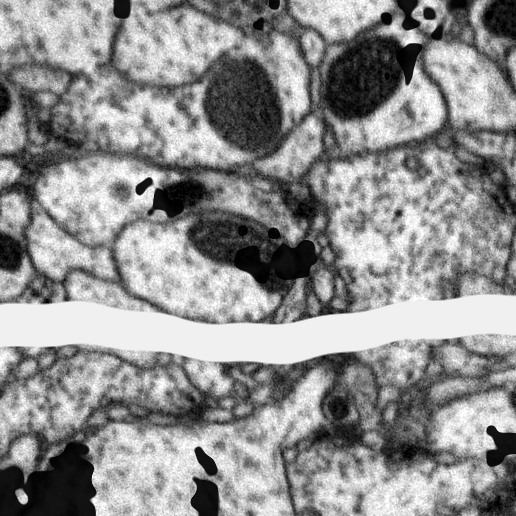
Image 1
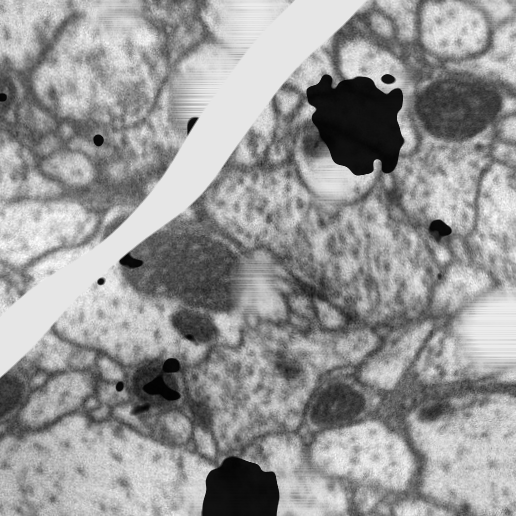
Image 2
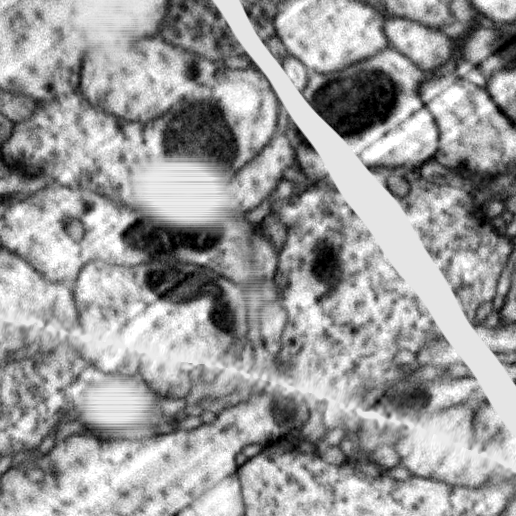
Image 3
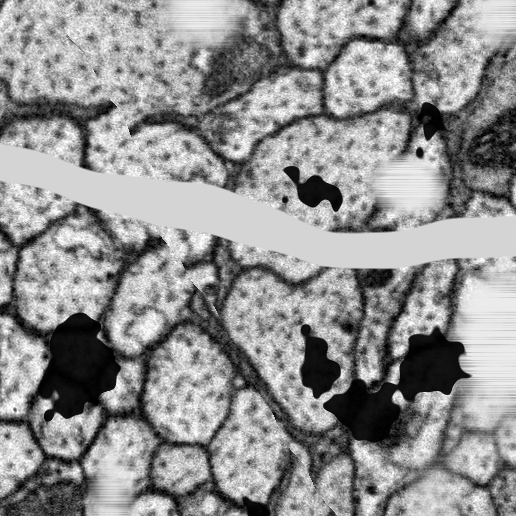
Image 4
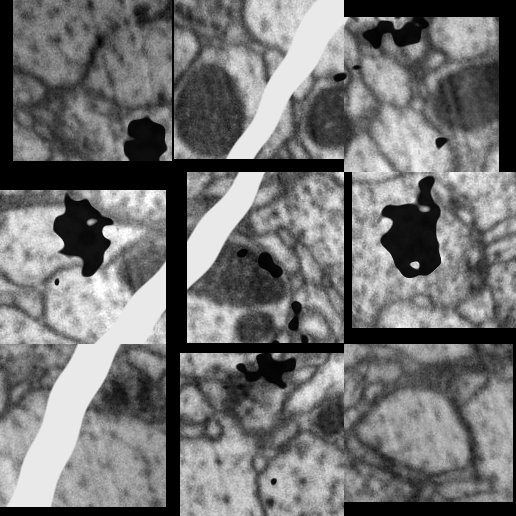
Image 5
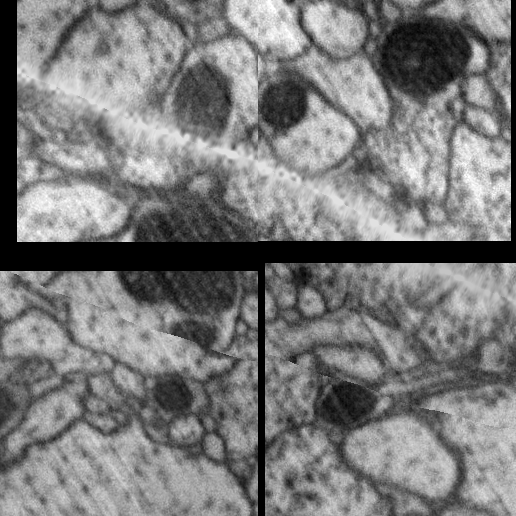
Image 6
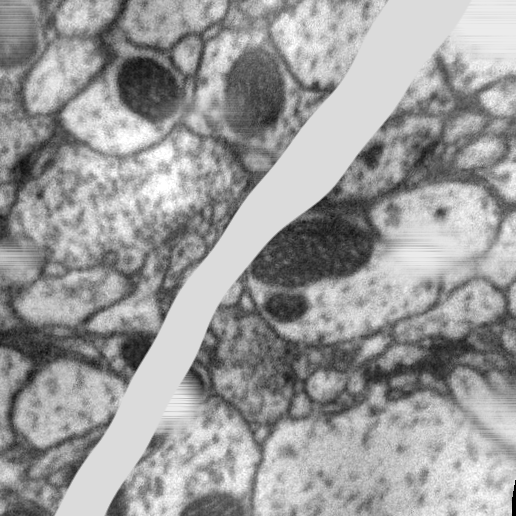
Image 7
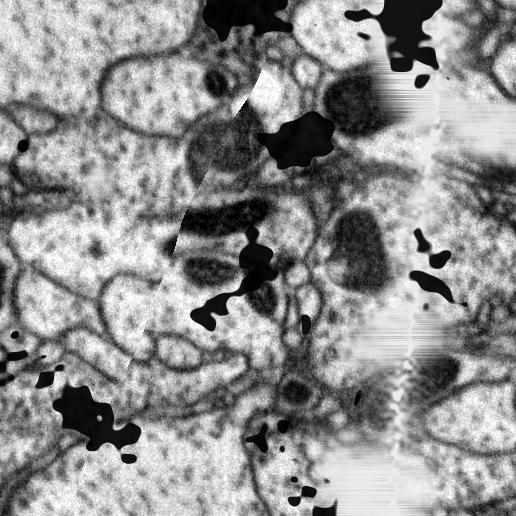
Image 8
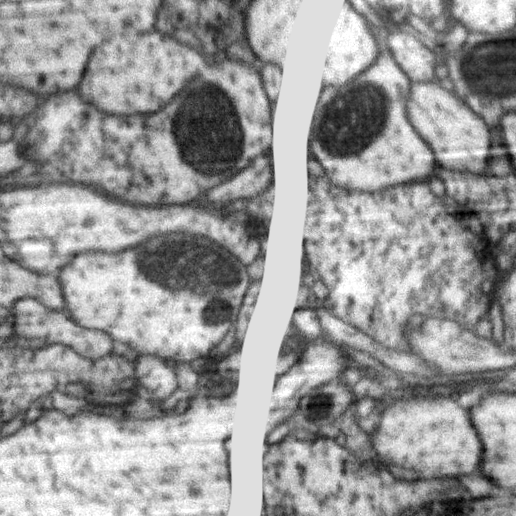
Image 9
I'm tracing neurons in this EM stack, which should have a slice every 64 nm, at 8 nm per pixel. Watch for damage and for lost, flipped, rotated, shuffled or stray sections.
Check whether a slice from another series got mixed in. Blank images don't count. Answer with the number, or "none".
4

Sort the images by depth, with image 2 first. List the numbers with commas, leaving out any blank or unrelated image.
2, 6, 7, 5, 9, 1, 3, 8

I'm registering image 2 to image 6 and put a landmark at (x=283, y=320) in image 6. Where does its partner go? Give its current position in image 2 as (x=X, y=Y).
(x=301, y=335)

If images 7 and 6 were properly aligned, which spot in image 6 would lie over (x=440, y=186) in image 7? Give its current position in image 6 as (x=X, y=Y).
(x=73, y=182)

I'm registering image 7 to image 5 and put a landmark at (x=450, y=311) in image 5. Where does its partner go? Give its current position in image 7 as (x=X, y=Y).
(x=20, y=282)

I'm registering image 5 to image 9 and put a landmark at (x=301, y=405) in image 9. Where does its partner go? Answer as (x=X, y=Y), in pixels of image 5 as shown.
(x=310, y=419)

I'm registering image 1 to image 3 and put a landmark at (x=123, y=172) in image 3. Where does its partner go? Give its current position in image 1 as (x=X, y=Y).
(x=168, y=134)

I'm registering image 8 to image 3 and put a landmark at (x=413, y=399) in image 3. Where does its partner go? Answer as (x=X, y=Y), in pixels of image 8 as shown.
(x=439, y=371)

